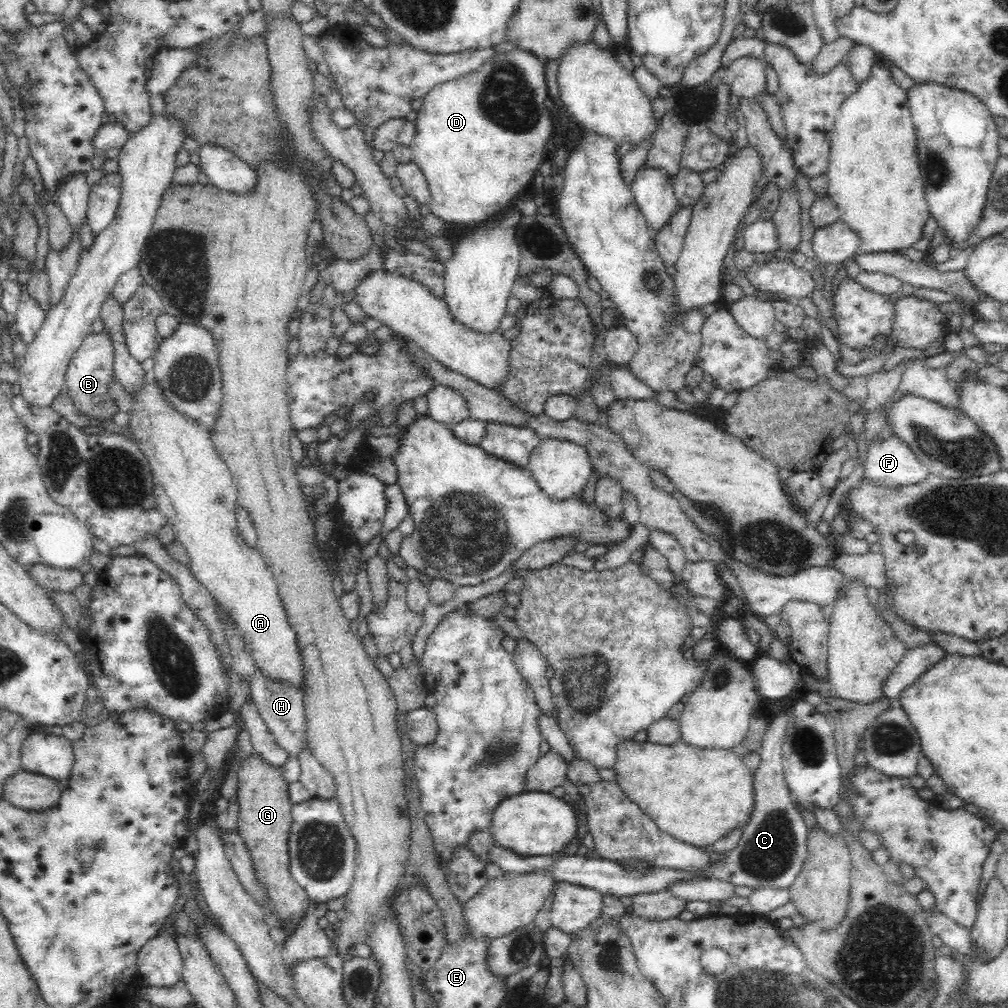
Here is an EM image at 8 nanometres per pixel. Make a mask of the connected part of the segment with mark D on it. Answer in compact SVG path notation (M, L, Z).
M517 49L513 52L496 52L496 54L484 65L477 68L470 74L461 76L456 80L451 80L445 83L440 83L429 90L424 96L424 104L418 110L418 116L415 120L417 133L414 140L410 143L412 149L413 161L420 167L423 172L426 183L428 183L428 208L432 214L435 214L440 220L447 224L458 225L460 227L472 228L493 219L496 215L508 209L512 202L519 196L520 193L527 192L530 189L530 184L533 178L538 173L540 164L549 157L546 144L552 136L552 118L550 110L544 107L544 101L549 97L548 87L544 79L544 66L542 60L534 56L531 52Z

